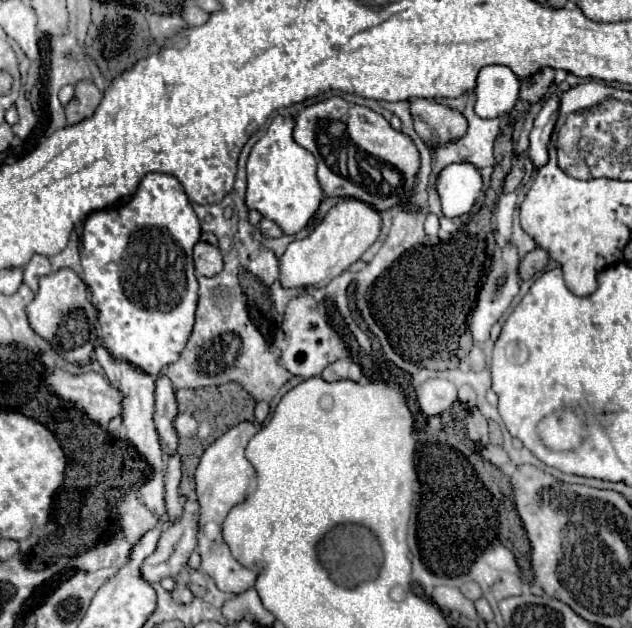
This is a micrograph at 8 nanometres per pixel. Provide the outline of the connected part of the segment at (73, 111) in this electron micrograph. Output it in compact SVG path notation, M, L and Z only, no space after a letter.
M79 82L75 88L75 98L65 106L67 124L77 124L77 122L93 116L101 98L103 98L103 94L97 90L97 86L93 82Z

